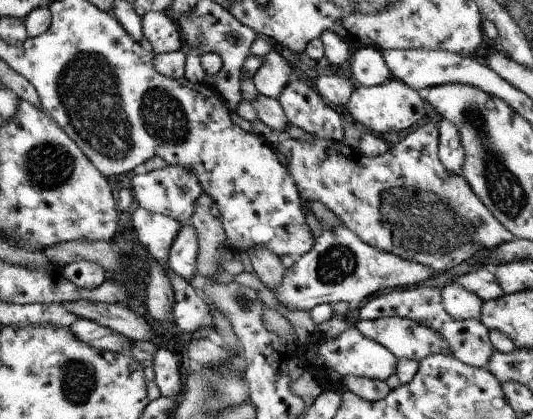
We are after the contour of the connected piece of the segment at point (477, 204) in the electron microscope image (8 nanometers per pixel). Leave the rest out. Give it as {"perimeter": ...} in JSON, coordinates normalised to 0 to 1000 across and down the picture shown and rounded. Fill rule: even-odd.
{"perimeter":[[[801,294],[794,301],[786,301],[786,305],[775,310],[775,315],[756,329],[756,334],[749,334],[743,344],[730,348],[722,368],[705,375],[687,375],[664,344],[621,332],[600,332],[591,322],[583,325],[585,332],[578,337],[531,322],[516,353],[523,356],[523,363],[535,370],[538,406],[544,406],[544,418],[559,439],[561,463],[567,463],[567,475],[580,484],[587,477],[606,482],[617,501],[623,501],[630,516],[645,530],[647,542],[662,551],[692,587],[724,604],[743,606],[758,618],[780,621],[792,632],[812,642],[816,652],[826,652],[842,644],[842,640],[850,640],[850,635],[857,635],[857,630],[865,630],[865,625],[872,625],[872,621],[891,606],[891,597],[902,597],[902,592],[929,592],[931,587],[947,585],[966,570],[964,558],[959,558],[959,551],[951,549],[942,532],[936,530],[936,523],[927,518],[925,506],[921,506],[904,475],[889,461],[889,453],[874,432],[874,425],[865,418],[846,415],[844,408],[837,403],[837,394],[829,387],[827,372],[822,368],[826,320],[816,296]]]}

